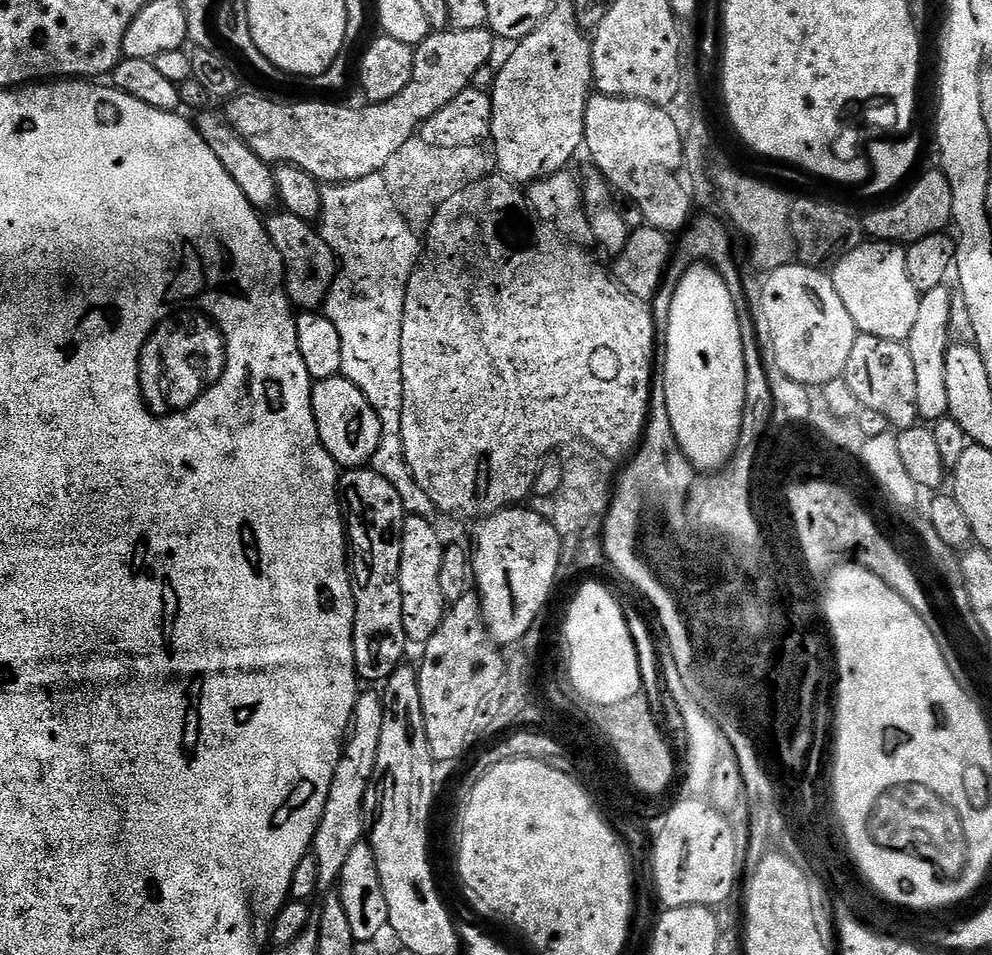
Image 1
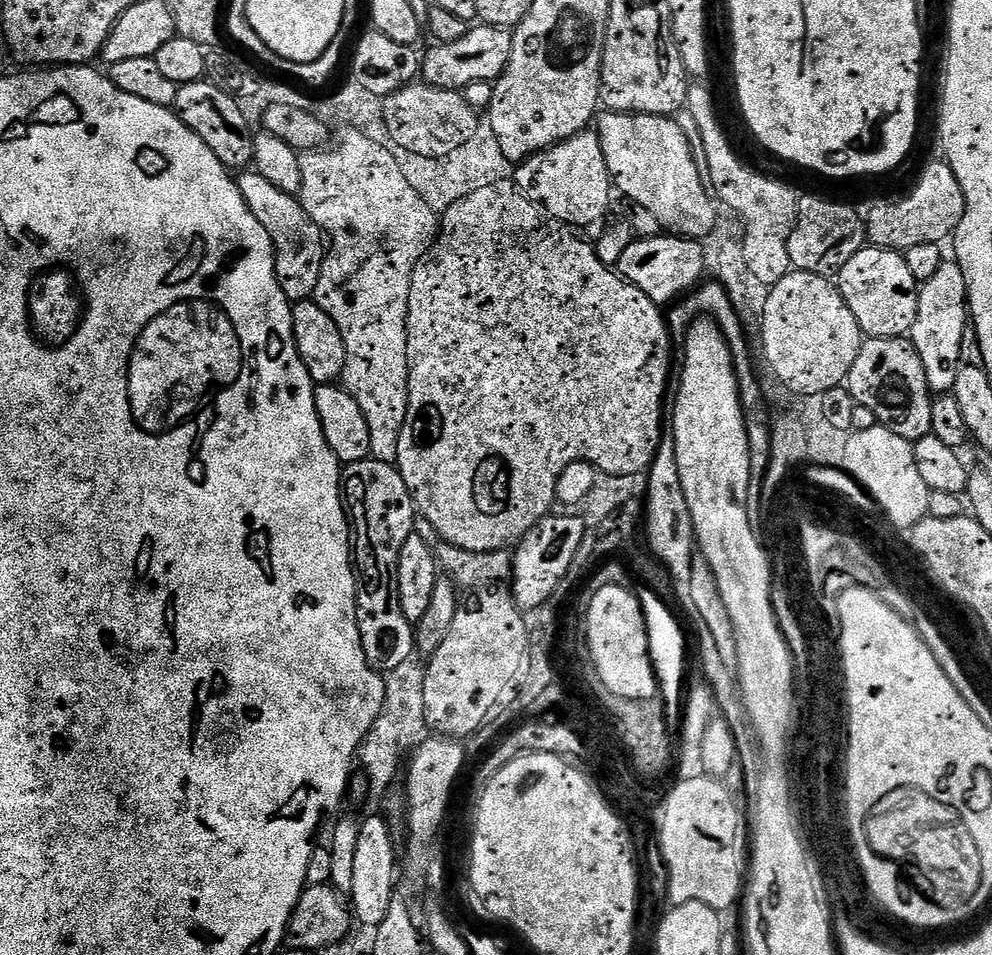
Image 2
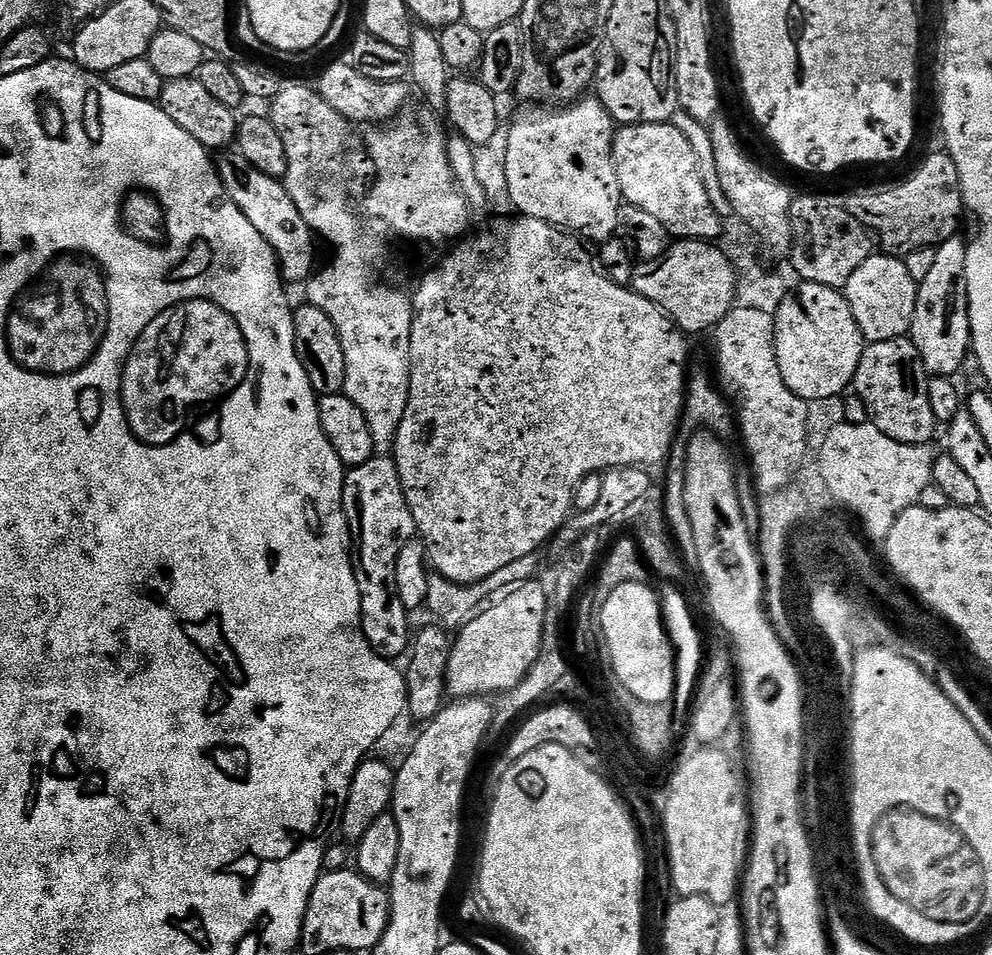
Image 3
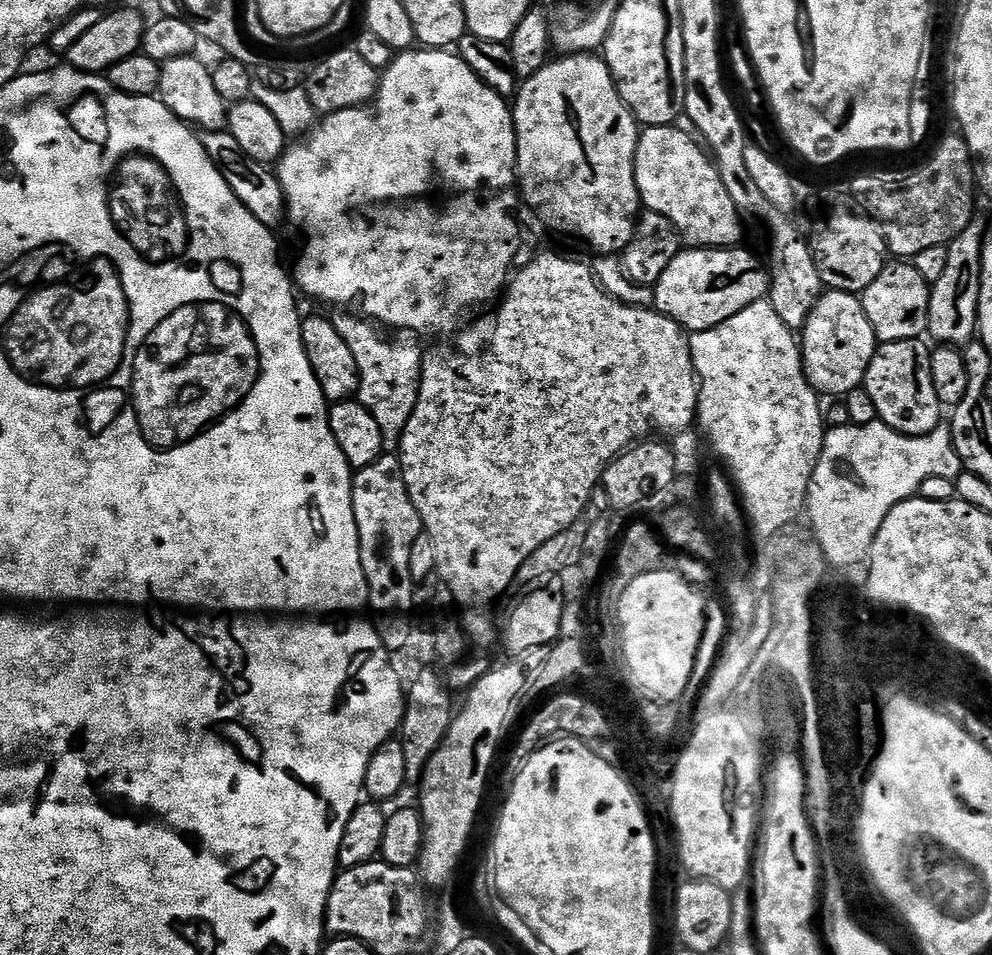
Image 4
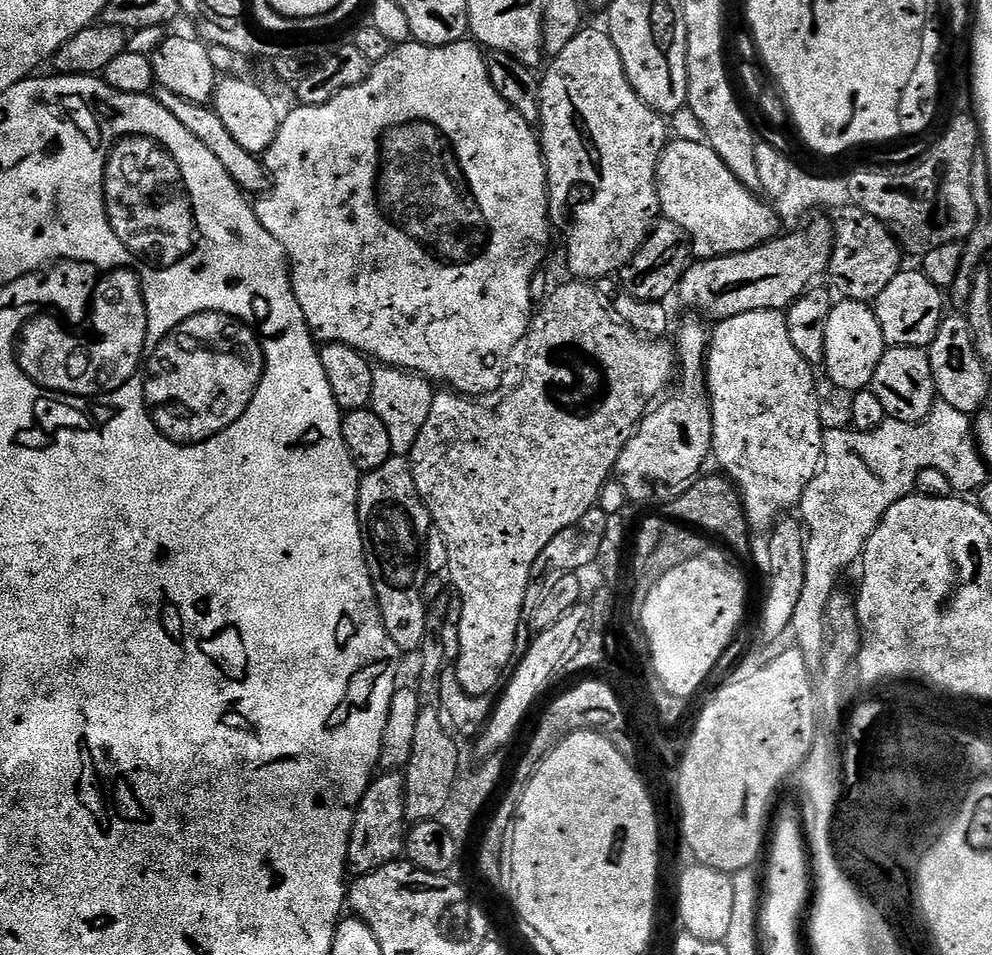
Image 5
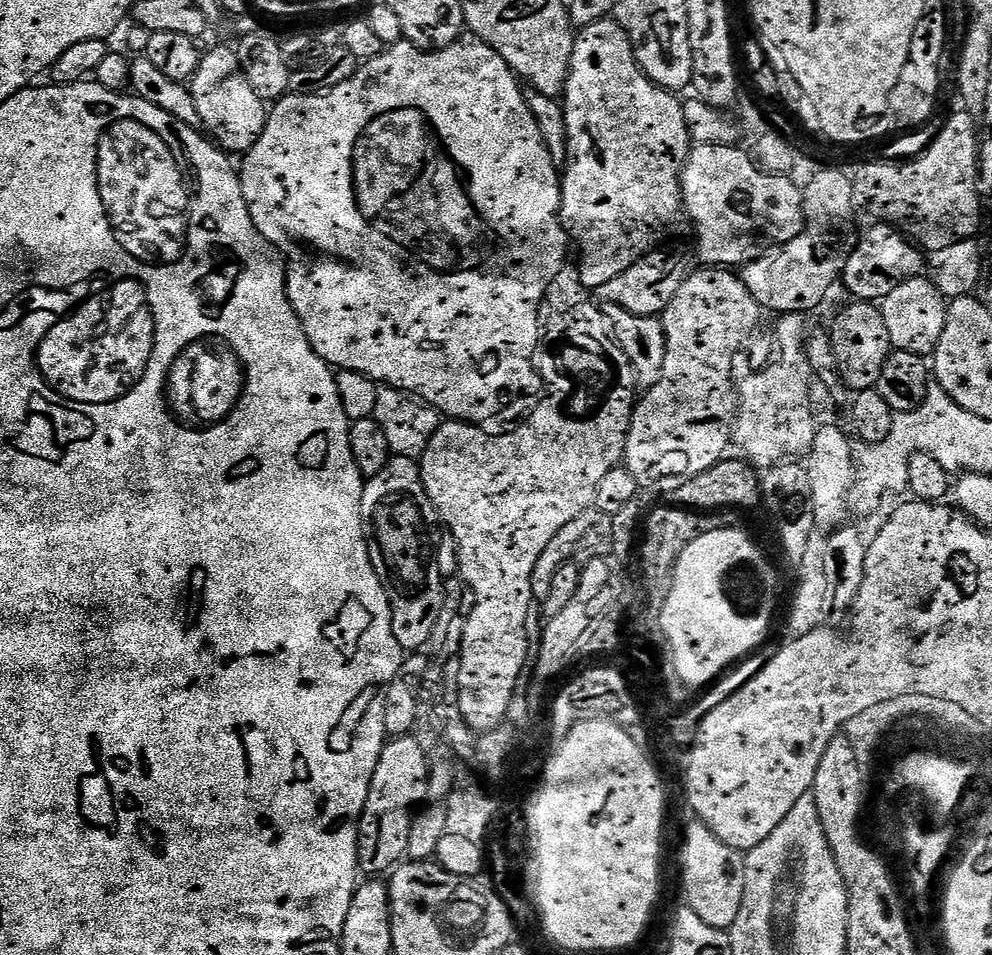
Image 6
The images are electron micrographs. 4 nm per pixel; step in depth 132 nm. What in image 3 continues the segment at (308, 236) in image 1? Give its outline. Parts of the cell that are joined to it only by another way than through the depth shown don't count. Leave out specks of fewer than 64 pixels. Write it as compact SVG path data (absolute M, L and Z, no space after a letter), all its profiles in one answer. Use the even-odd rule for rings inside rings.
M224 150L219 153L215 161L216 173L230 198L250 218L254 230L262 234L276 251L276 259L280 261L280 274L289 285L303 285L317 271L316 243L312 227L302 218L298 206L290 198L283 183L270 174L262 174L238 150ZM220 156L220 160L219 160Z

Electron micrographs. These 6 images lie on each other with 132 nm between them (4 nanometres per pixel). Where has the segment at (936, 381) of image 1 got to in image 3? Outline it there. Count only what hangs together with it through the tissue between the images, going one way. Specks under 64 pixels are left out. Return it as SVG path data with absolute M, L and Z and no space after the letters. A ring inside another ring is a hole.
M963 235L951 236L945 244L936 248L934 270L926 274L926 278L919 281L916 289L916 309L914 322L910 333L911 340L916 344L922 362L928 367L932 376L955 377L956 371L964 364L964 359L969 359L972 347L972 331L970 330L970 310L968 309L968 283L966 282L966 254L969 241L963 240Z

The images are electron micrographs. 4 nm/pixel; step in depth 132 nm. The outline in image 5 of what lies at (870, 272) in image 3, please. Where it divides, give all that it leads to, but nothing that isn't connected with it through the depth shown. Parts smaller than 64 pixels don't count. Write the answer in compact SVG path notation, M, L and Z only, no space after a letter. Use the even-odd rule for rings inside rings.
M902 270L878 294L874 302L874 311L878 318L878 326L882 326L885 345L894 348L923 348L927 349L933 338L938 334L940 322L946 315L944 309L945 293L930 278L924 276L923 271L908 272Z

